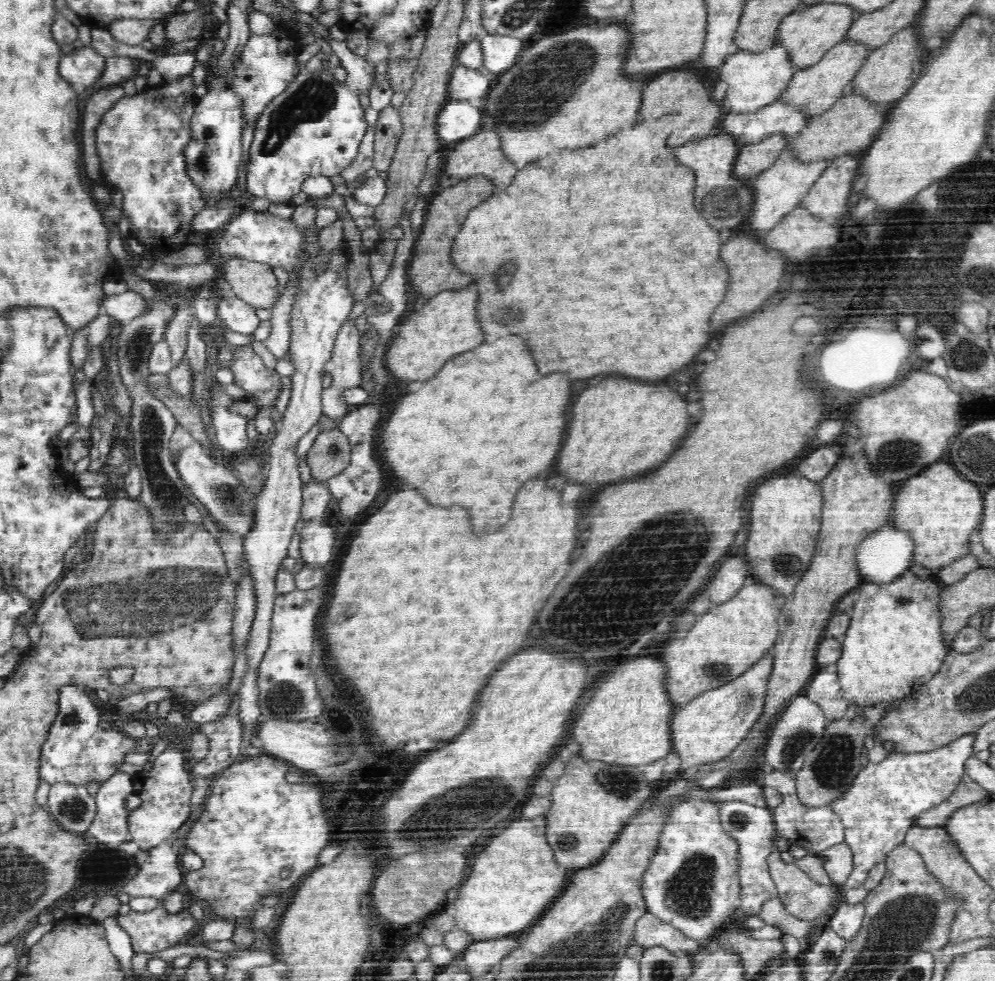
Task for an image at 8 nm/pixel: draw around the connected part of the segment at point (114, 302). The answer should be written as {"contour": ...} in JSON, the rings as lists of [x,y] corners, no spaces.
{"contour":[[[128,289],[122,294],[104,295],[100,302],[100,308],[110,316],[111,320],[119,320],[119,322],[123,323],[142,316],[142,312],[146,310],[146,299]]]}

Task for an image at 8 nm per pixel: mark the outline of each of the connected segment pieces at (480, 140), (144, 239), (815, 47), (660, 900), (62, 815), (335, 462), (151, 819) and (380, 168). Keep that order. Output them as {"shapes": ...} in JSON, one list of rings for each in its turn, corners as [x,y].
{"shapes":[[[[484,130],[457,143],[448,154],[443,172],[458,180],[484,175],[498,188],[512,182],[518,168],[502,153],[501,138],[496,130]]],[[[188,74],[172,84],[161,83],[147,87],[130,97],[121,95],[116,104],[102,116],[96,128],[96,153],[100,159],[98,188],[102,194],[108,194],[116,188],[122,192],[122,214],[129,218],[132,237],[143,246],[154,246],[153,250],[180,250],[186,245],[187,236],[194,233],[191,230],[191,220],[204,207],[208,207],[206,197],[188,176],[185,157],[185,148],[191,139],[190,119],[198,104],[198,100],[194,98],[195,87]]],[[[820,2],[805,8],[800,7],[782,19],[774,44],[786,47],[790,52],[790,61],[793,62],[794,70],[798,72],[817,63],[828,50],[842,41],[857,16],[854,6],[846,3]]],[[[700,798],[682,802],[672,810],[658,840],[658,858],[652,858],[651,866],[643,877],[642,890],[647,910],[680,930],[687,938],[697,942],[708,940],[722,930],[722,924],[729,920],[734,910],[740,906],[738,896],[741,886],[738,869],[737,842],[723,832],[719,821],[719,808],[716,808],[712,801],[704,802]]],[[[55,782],[47,800],[50,814],[61,828],[83,834],[97,813],[95,798],[86,789],[69,782]]],[[[338,428],[322,431],[311,447],[306,458],[314,481],[324,483],[325,480],[341,473],[350,462],[349,438]]],[[[166,747],[153,761],[149,771],[136,773],[132,776],[133,793],[140,797],[140,806],[128,814],[128,831],[130,840],[135,842],[140,850],[150,849],[164,842],[169,842],[173,834],[188,820],[191,811],[193,786],[190,783],[189,759],[180,748]]],[[[390,106],[378,112],[375,129],[373,167],[380,175],[390,169],[392,158],[403,133],[402,119],[399,109]]]]}

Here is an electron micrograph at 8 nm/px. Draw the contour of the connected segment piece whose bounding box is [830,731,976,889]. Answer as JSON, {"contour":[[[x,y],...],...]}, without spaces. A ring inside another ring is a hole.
{"contour":[[[972,731],[940,749],[916,754],[889,753],[880,763],[869,762],[857,774],[848,792],[830,804],[830,807],[838,813],[842,825],[845,826],[844,842],[853,854],[853,869],[848,878],[847,888],[856,889],[862,886],[868,871],[872,870],[878,861],[884,862],[890,850],[894,850],[896,846],[905,842],[907,830],[915,825],[915,816],[930,807],[942,804],[954,792],[954,789],[958,788],[965,774],[965,762],[974,754],[974,747],[972,747],[974,738],[976,738],[976,732]]]}

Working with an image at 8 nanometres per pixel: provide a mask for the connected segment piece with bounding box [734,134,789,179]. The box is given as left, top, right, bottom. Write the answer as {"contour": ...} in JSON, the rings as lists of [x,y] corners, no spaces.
{"contour":[[[774,134],[756,144],[744,145],[734,164],[734,173],[742,179],[758,176],[776,162],[788,140],[789,138]]]}

